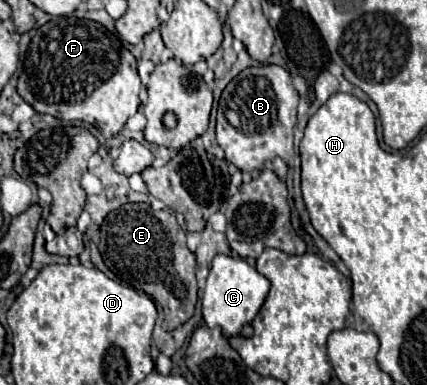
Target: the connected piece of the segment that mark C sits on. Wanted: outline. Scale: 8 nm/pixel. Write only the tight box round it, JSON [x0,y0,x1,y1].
[203,255,269,335]

